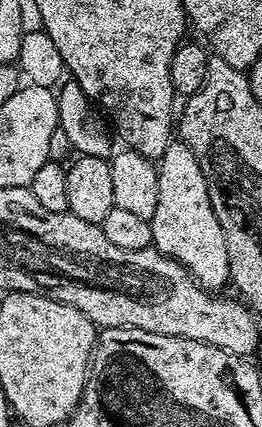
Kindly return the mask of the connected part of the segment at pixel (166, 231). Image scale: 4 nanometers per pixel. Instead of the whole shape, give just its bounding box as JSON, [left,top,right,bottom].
[150,140,230,291]

